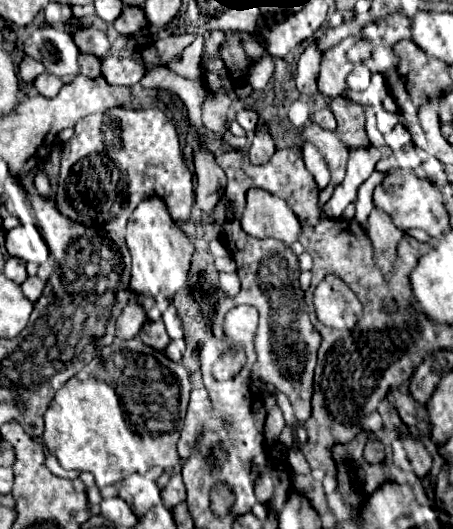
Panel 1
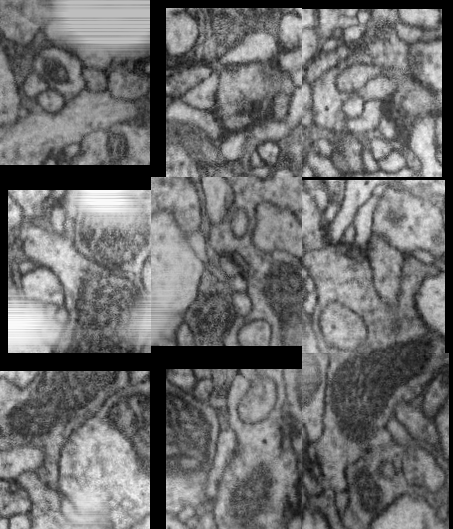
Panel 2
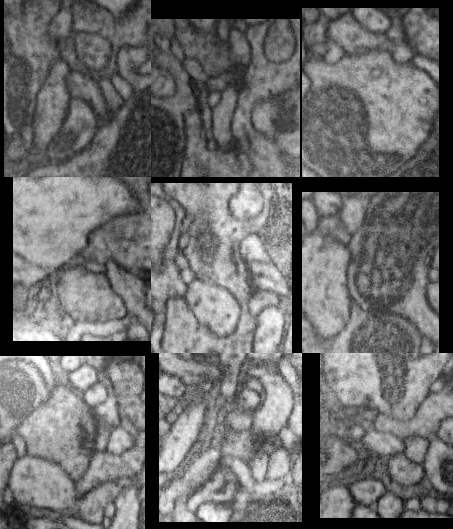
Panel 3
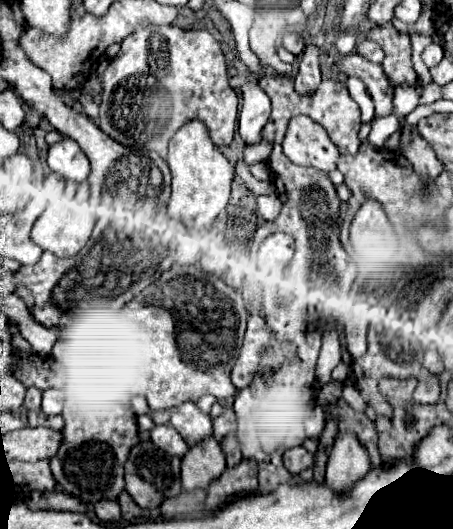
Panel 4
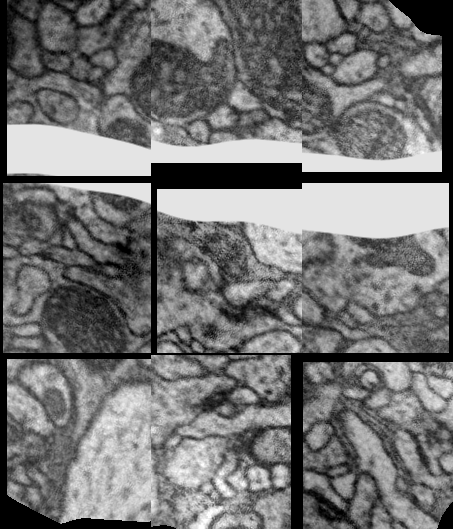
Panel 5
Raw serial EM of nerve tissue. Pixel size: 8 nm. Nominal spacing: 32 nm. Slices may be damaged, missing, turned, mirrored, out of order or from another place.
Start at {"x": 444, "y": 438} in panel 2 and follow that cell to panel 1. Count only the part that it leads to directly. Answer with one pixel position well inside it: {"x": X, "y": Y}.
{"x": 447, "y": 406}

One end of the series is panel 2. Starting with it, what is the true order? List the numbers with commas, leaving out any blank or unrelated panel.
2, 1, 4, 3, 5

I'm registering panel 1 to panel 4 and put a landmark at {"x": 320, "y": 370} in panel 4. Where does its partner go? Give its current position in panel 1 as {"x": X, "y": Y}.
{"x": 266, "y": 437}

